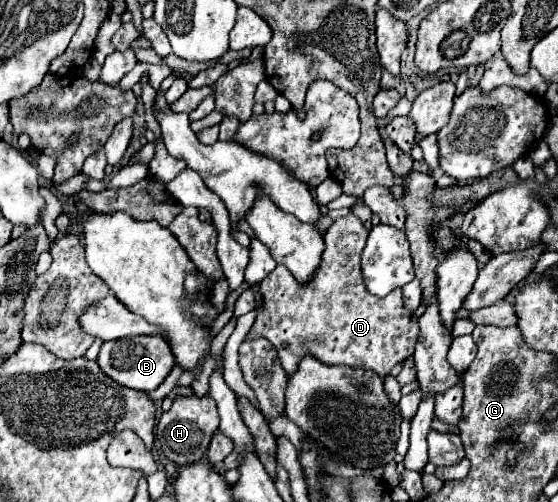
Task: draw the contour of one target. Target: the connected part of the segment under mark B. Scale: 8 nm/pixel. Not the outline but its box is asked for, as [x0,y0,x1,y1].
[98,335,174,393]

